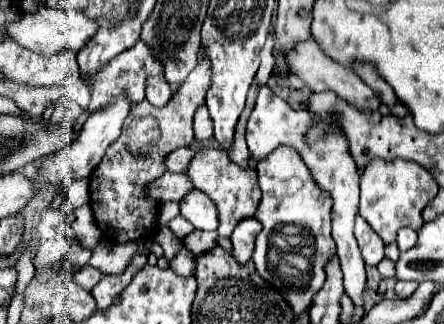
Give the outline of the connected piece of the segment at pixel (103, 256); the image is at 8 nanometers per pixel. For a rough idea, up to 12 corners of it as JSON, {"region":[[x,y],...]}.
{"region":[[97,243],[88,264],[120,274],[135,245]]}

